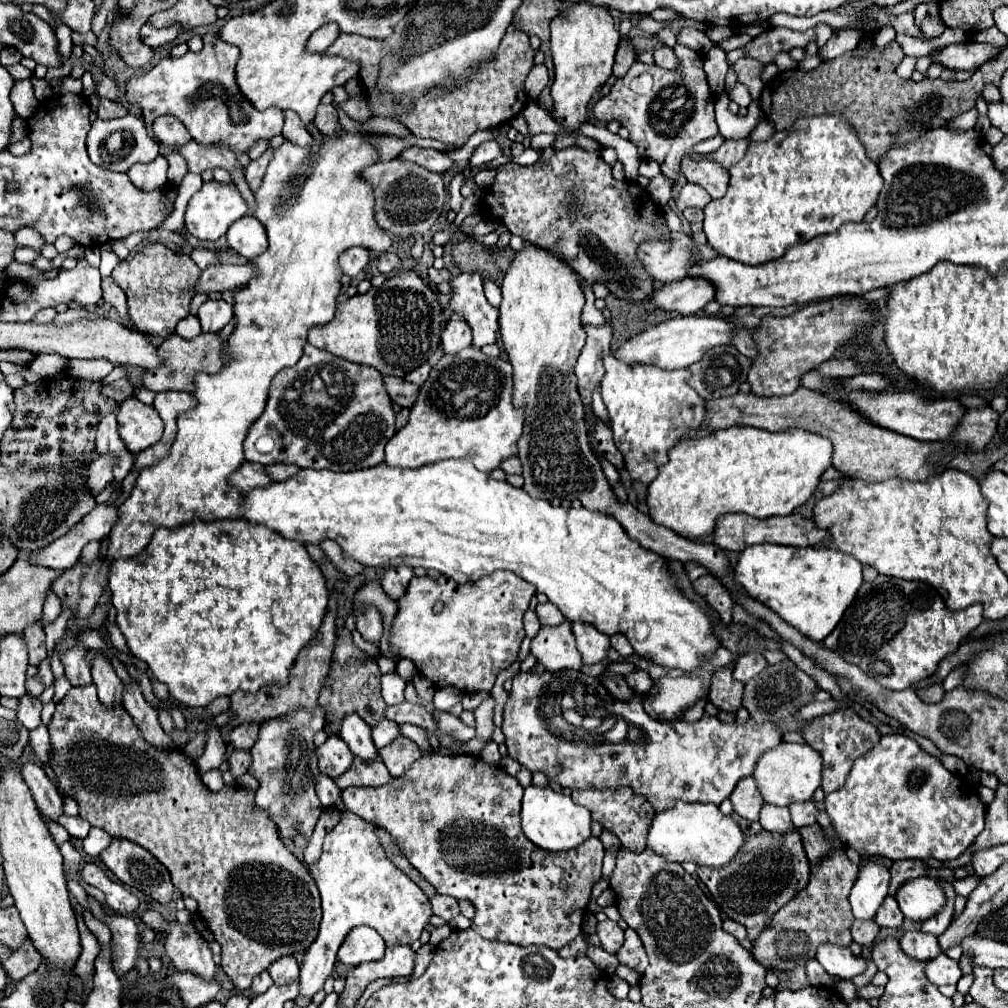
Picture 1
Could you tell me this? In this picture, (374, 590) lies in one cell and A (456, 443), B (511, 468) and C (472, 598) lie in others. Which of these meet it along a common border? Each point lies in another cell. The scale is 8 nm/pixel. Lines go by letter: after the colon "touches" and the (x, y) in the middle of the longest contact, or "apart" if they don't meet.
A: apart
B: apart
C: touches (390, 631)

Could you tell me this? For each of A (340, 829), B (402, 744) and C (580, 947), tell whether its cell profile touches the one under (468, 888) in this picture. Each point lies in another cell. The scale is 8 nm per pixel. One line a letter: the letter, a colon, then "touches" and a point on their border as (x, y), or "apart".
A: touches (361, 817)
B: touches (408, 767)
C: touches (569, 942)

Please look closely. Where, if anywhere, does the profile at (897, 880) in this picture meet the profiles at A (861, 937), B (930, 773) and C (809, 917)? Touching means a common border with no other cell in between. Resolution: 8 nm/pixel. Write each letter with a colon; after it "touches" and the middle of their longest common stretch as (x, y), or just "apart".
A: apart
B: touches (908, 858)
C: apart

